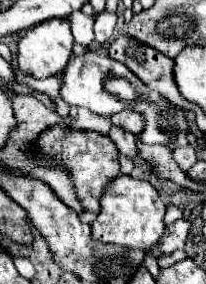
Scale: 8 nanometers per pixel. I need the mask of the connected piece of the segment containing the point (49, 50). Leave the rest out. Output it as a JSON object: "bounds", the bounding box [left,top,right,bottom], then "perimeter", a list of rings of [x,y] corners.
{"bounds":[19,18,73,78],"perimeter":[[[67,18],[45,20],[29,28],[19,42],[19,68],[35,78],[59,74],[71,56],[73,34]]]}

